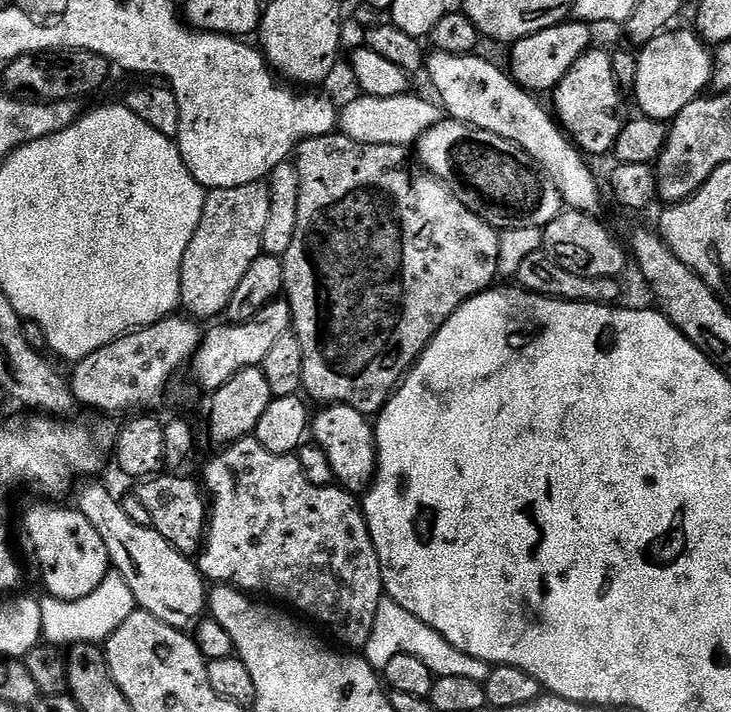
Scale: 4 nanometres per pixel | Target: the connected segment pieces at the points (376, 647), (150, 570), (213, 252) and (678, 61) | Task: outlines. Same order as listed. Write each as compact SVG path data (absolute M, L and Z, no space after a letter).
M390 598L381 600L378 606L378 614L374 618L374 630L370 634L366 646L362 649L362 654L368 659L370 666L377 670L382 670L386 666L386 662L390 662L390 658L394 658L394 654L414 654L414 658L418 658L420 661L426 662L426 666L430 666L433 677L474 678L483 682L487 680L490 671L489 664L478 658L470 658L470 654L462 654L462 650L458 650L458 646L450 646L450 642L446 642L446 638L442 638L442 634L438 634L438 630L434 630L430 626L426 626L426 622L414 618L414 614L410 614L410 610L398 606L398 602L394 602Z
M84 482L75 489L75 511L80 512L86 522L98 530L98 538L106 542L109 565L126 578L126 586L130 586L130 594L134 594L137 609L154 614L154 618L172 628L191 629L206 612L206 581L199 567L174 550L174 546L152 527L132 522L117 497L112 497L102 485L92 483L96 482Z
M267 183L214 188L205 195L202 222L198 222L198 230L194 230L190 246L186 246L180 271L180 302L189 317L205 322L211 316L223 317L227 313L230 297L246 270L250 270L250 262L262 255L266 218L270 218Z
M695 31L663 32L643 45L637 55L637 80L634 98L640 112L652 120L670 122L690 102L699 100L712 83L712 52Z

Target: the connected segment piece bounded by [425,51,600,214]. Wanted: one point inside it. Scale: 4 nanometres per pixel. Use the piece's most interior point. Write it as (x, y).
(473, 90)

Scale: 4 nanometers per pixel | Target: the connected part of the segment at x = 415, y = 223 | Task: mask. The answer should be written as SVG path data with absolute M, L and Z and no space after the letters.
M333 134L330 136L315 136L309 140L304 140L300 143L300 147L295 149L294 163L298 170L298 182L300 189L298 190L298 226L294 226L294 242L290 242L290 250L286 250L283 256L284 262L284 291L290 310L292 311L292 327L291 331L295 332L298 342L302 342L302 374L304 375L303 391L309 392L314 399L317 400L317 405L327 406L330 404L345 404L354 410L358 410L364 416L369 418L375 417L384 408L384 403L392 396L393 392L399 388L404 381L404 377L408 375L410 369L416 365L416 359L426 350L426 346L434 338L434 334L438 334L438 330L450 318L450 314L454 314L454 310L458 310L458 306L462 306L470 298L477 296L479 292L486 292L493 287L498 280L498 254L500 232L493 228L491 224L487 224L478 214L474 214L453 192L436 176L432 175L419 159L412 156L409 149L405 146L374 146L366 142L354 142L354 138L343 134Z

